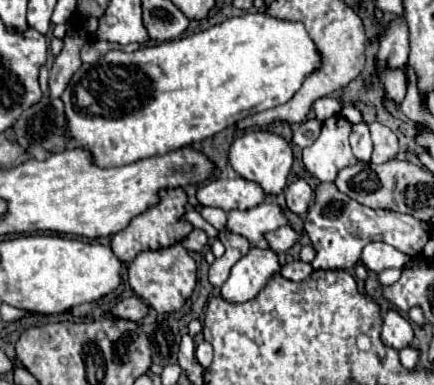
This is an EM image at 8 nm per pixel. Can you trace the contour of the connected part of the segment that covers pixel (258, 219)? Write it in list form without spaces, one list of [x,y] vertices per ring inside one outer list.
[[[267,199],[255,209],[247,211],[235,209],[227,213],[227,231],[245,237],[251,243],[251,247],[257,249],[269,249],[265,235],[285,225],[289,225],[289,219],[281,211],[281,207],[271,199]]]

